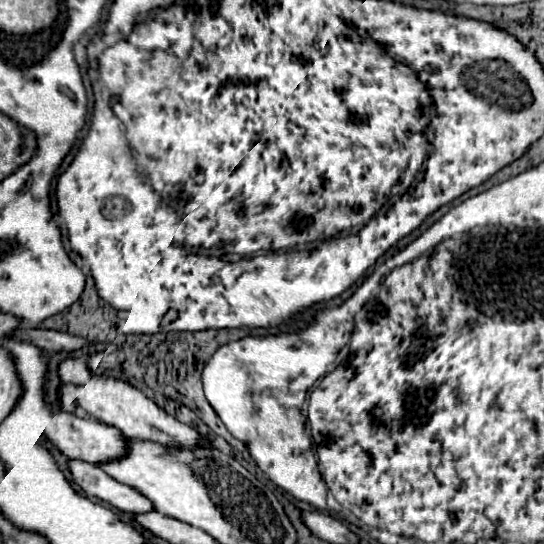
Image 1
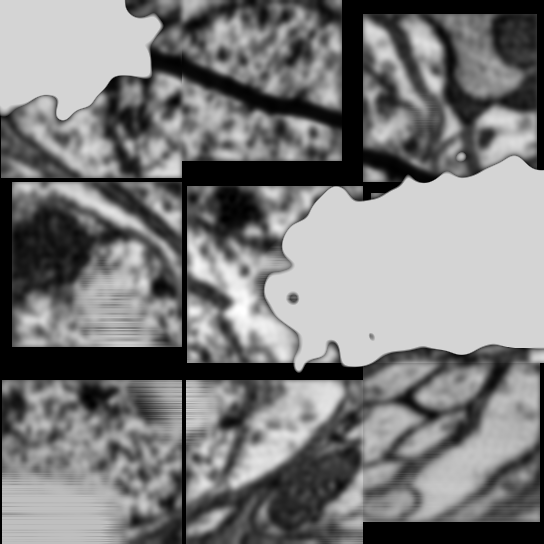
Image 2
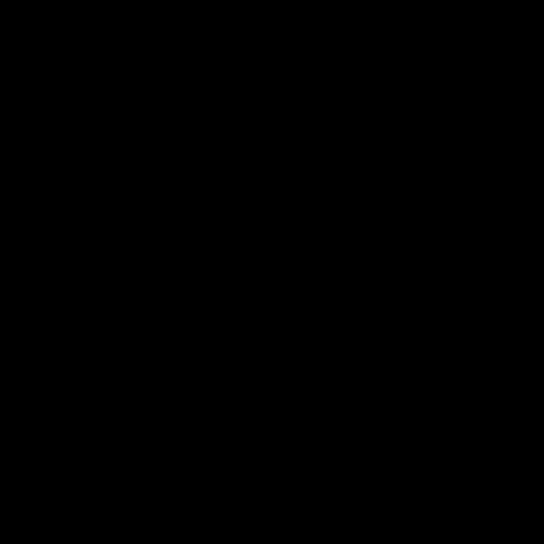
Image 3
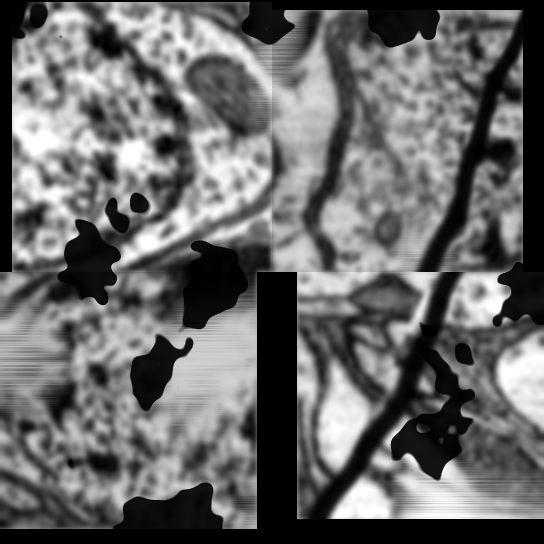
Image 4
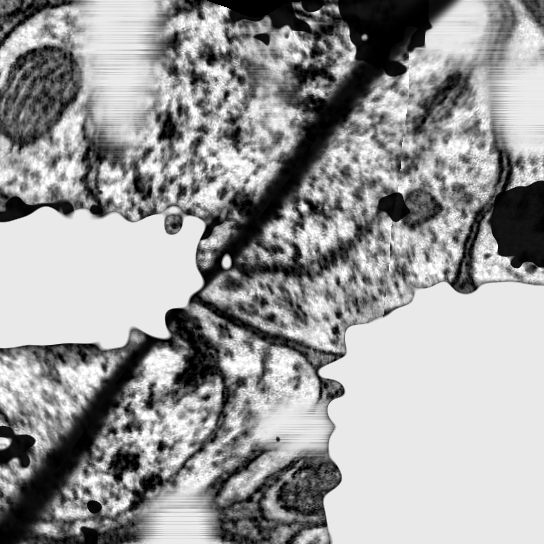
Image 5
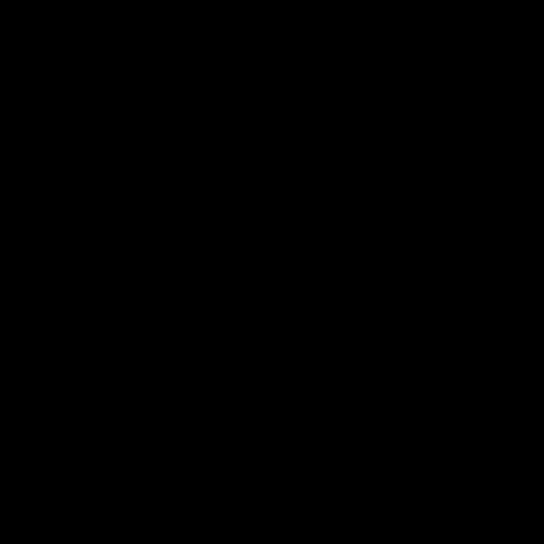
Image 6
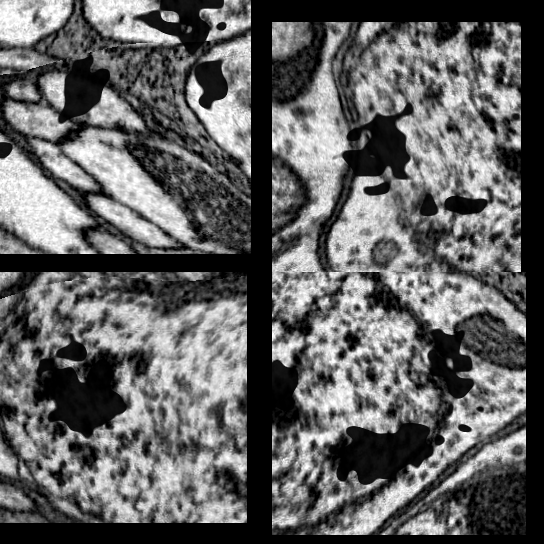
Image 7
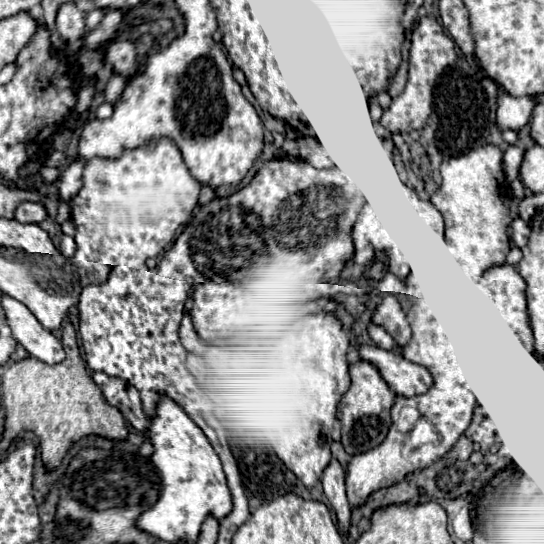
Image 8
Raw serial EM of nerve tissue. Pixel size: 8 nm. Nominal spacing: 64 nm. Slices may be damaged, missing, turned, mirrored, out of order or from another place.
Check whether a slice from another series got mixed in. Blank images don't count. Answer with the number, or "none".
8

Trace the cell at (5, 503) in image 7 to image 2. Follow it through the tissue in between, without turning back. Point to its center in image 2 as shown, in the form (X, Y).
(206, 523)

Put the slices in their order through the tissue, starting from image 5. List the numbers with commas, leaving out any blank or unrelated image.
5, 4, 7, 1, 2

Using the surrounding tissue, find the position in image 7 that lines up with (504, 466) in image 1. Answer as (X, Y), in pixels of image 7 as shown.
(195, 458)

